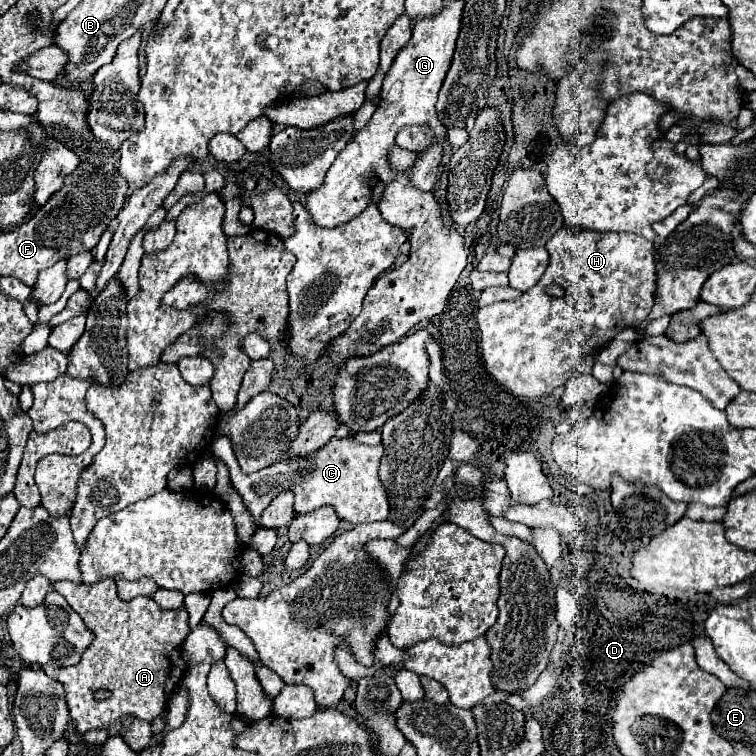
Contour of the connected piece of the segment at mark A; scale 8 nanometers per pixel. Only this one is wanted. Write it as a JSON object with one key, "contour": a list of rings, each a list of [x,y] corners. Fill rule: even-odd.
{"contour":[[[111,578],[97,584],[63,580],[55,582],[53,590],[67,598],[69,606],[95,634],[93,642],[83,652],[81,662],[69,668],[59,668],[57,672],[57,682],[65,686],[65,700],[77,732],[109,730],[109,736],[117,736],[125,716],[135,716],[147,722],[163,716],[173,690],[181,684],[187,668],[181,654],[181,646],[191,632],[187,610],[183,606],[163,610],[153,598],[145,596],[125,602],[117,596],[117,586]],[[101,688],[111,690],[111,696],[109,700],[97,702],[93,694]]]}

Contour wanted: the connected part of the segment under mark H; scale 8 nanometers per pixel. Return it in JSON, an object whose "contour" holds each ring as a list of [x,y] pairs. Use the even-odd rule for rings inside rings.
{"contour":[[[561,228],[553,234],[553,238],[549,238],[545,248],[549,250],[551,260],[545,274],[533,288],[515,300],[495,302],[479,308],[475,313],[481,332],[481,356],[487,372],[497,380],[497,384],[523,398],[541,398],[551,394],[557,386],[563,386],[575,374],[575,364],[581,358],[611,342],[625,328],[639,328],[639,324],[647,320],[653,306],[655,262],[653,244],[649,240],[629,232]],[[549,284],[559,284],[565,290],[565,296],[547,296],[545,288]]]}

